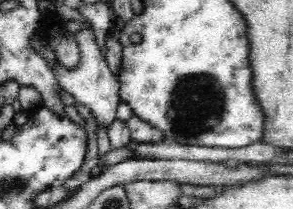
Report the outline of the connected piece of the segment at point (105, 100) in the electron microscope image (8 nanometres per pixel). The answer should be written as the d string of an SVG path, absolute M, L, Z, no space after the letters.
M89 24L83 25L82 29L74 34L74 37L80 49L79 65L74 70L67 70L59 65L55 69L55 77L64 91L73 95L78 103L82 103L91 110L91 113L95 115L95 119L99 122L99 126L108 126L116 119L115 109L117 109L117 103L120 99L120 83L103 58L91 26Z

